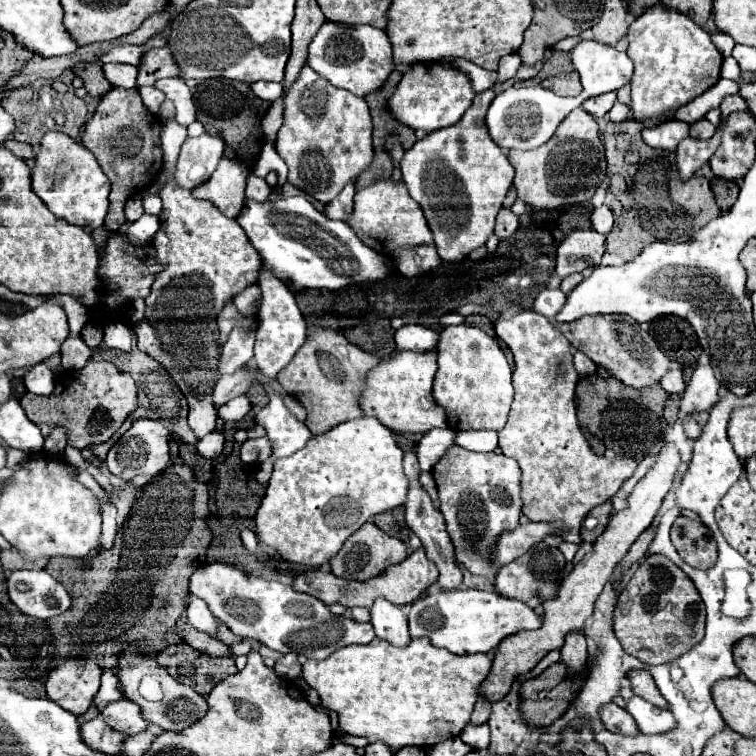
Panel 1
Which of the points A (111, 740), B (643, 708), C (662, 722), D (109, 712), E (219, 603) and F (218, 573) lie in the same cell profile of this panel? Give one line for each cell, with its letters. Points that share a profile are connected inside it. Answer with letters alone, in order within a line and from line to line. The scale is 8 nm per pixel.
A
B C
D
E F

